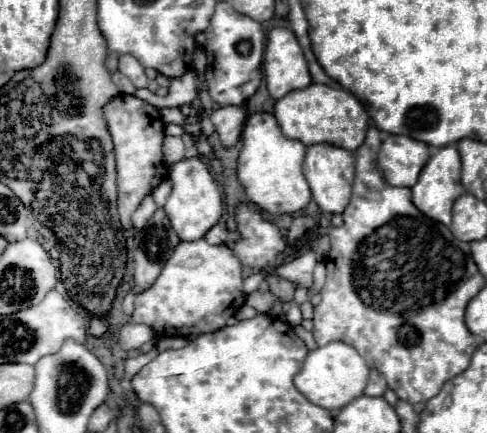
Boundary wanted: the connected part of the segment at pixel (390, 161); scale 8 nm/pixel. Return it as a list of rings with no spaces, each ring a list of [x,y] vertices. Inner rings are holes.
[[[389,135],[379,149],[379,169],[393,187],[413,187],[429,159],[429,147],[407,135]]]

